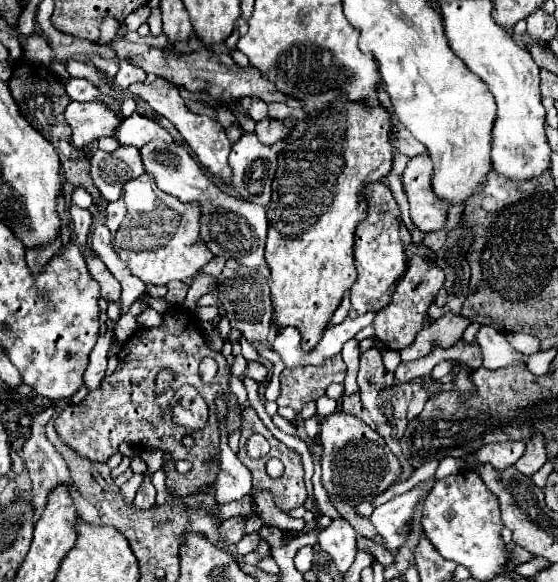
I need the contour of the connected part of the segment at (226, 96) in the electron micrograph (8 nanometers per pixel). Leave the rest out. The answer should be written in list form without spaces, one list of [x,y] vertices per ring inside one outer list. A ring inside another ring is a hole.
[[[115,36],[111,40],[111,46],[115,50],[115,58],[113,60],[105,60],[99,54],[91,54],[89,56],[89,60],[95,64],[95,68],[99,72],[105,74],[107,80],[113,80],[117,70],[119,70],[119,62],[127,60],[127,62],[143,68],[147,74],[151,72],[151,74],[155,74],[159,78],[165,78],[165,80],[173,82],[175,86],[185,88],[185,90],[191,90],[191,92],[207,90],[209,94],[213,94],[215,98],[219,98],[225,104],[229,104],[231,98],[243,98],[243,96],[249,94],[249,96],[261,98],[263,102],[287,102],[293,108],[299,108],[299,110],[303,108],[301,102],[297,102],[295,98],[285,96],[283,92],[279,92],[275,88],[275,84],[269,82],[257,68],[253,68],[253,66],[247,66],[247,68],[237,66],[227,52],[215,52],[211,48],[199,48],[199,50],[195,50],[191,54],[177,54],[177,52],[165,52],[165,50],[159,50],[159,48],[153,48],[153,46],[145,46],[145,44],[133,44],[133,42],[127,42],[121,36]]]

